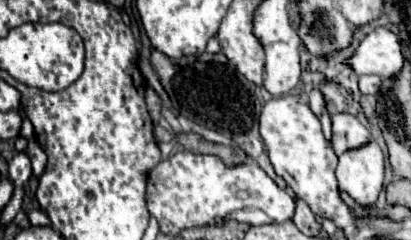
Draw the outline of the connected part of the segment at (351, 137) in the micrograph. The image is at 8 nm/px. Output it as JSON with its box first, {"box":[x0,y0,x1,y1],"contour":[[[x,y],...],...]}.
{"box":[332,114,372,156],"contour":[[[334,114],[332,116],[332,148],[336,156],[348,152],[348,148],[358,148],[368,144],[372,134],[366,126],[362,126],[354,116],[348,114]]]}

